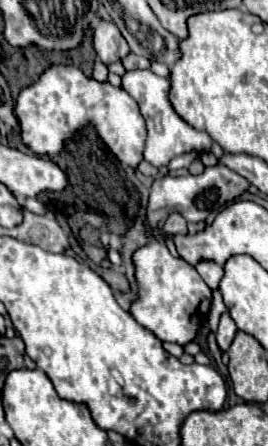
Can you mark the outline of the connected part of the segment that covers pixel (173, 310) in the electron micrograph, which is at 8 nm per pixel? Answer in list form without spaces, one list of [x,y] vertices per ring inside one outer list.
[[[155,238],[137,248],[131,260],[135,264],[135,278],[139,284],[139,294],[129,306],[131,316],[163,342],[185,346],[195,340],[203,320],[201,302],[205,302],[205,320],[211,306],[211,288],[201,280],[197,270],[183,258],[173,256],[167,246]]]

